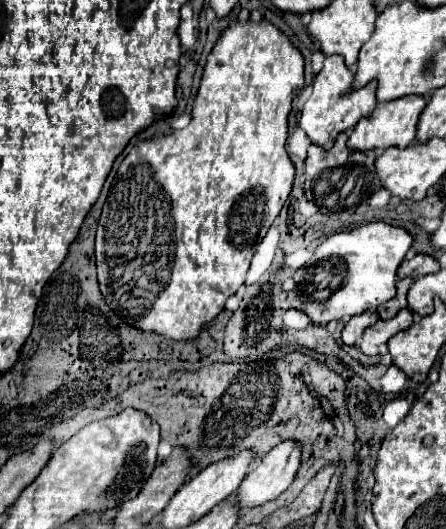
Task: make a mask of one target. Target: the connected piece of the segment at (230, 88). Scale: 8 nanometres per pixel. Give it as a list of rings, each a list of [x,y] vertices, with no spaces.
[[[232,20],[228,28],[222,30],[218,42],[214,44],[212,52],[208,54],[202,82],[196,94],[196,100],[192,104],[192,120],[186,128],[174,130],[166,136],[154,136],[148,140],[140,140],[134,144],[130,154],[122,160],[116,178],[112,182],[112,190],[106,198],[98,230],[96,230],[96,266],[98,266],[98,282],[100,290],[108,302],[108,306],[122,316],[122,320],[128,320],[128,324],[134,324],[142,330],[154,330],[170,340],[190,340],[196,338],[200,328],[212,322],[218,312],[224,308],[224,302],[228,296],[232,296],[246,278],[246,270],[250,266],[250,260],[256,252],[256,246],[266,236],[268,228],[272,226],[274,218],[280,214],[282,204],[286,202],[292,182],[294,182],[294,164],[284,150],[286,136],[288,136],[288,116],[292,112],[292,100],[296,92],[304,88],[304,58],[300,50],[290,42],[290,38],[278,30],[272,22],[260,20]]]

